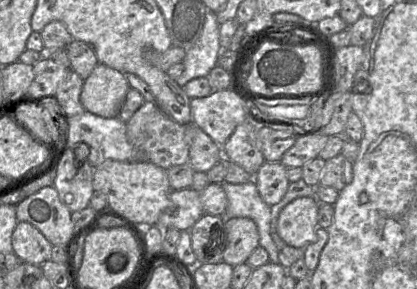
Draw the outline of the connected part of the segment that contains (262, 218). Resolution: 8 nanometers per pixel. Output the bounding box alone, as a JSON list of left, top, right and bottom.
[222,179,280,263]

